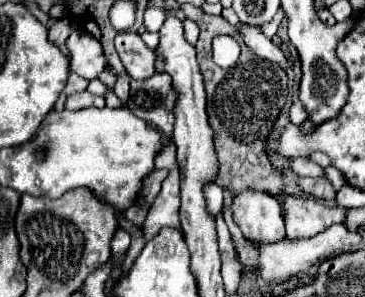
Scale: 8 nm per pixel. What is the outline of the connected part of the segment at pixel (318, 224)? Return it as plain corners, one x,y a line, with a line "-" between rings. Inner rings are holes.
286,197
286,235
290,239
314,237
328,229
334,223
342,223
348,215
344,207
326,207
316,203
314,199
302,197

